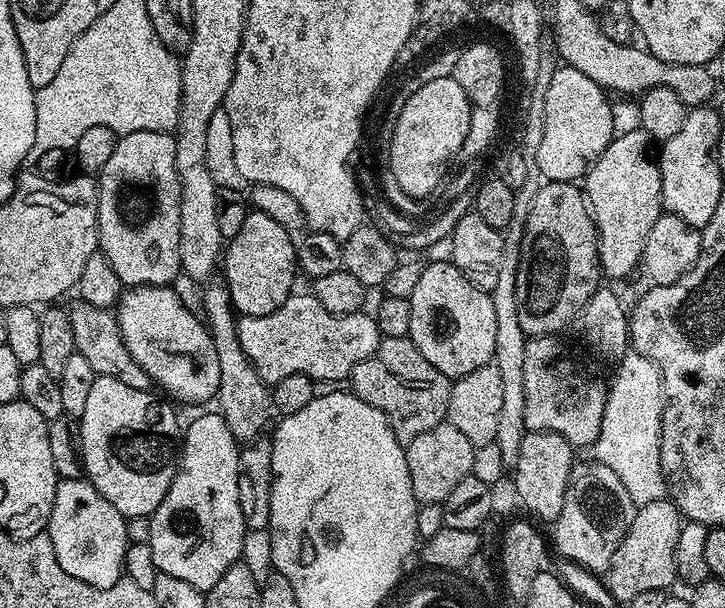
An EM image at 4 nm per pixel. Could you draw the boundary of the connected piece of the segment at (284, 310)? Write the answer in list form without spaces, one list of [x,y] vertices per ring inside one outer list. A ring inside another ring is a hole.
[[[293,294],[274,314],[240,316],[236,320],[237,338],[246,358],[268,386],[290,378],[290,374],[306,374],[313,381],[347,381],[354,366],[370,358],[382,339],[375,319],[364,315],[363,311],[330,314],[316,296]]]

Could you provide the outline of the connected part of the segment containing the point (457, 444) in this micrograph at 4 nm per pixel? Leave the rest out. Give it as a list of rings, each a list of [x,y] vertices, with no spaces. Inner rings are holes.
[[[442,423],[434,426],[434,430],[426,430],[426,434],[418,434],[414,442],[406,445],[406,462],[410,470],[410,482],[417,501],[423,504],[441,504],[462,482],[462,478],[469,476],[474,462],[474,446],[462,434],[462,430],[453,424]]]

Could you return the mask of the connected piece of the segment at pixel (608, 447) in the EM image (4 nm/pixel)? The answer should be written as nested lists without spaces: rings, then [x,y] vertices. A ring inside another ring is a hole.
[[[635,350],[623,353],[615,368],[616,377],[610,380],[608,389],[606,414],[602,414],[602,430],[598,434],[598,438],[591,444],[590,452],[598,463],[610,466],[610,470],[614,470],[614,474],[618,474],[622,486],[626,486],[630,498],[638,506],[658,502],[665,499],[668,491],[662,474],[662,454],[660,453],[660,431],[662,430],[662,414],[664,413],[664,383],[655,362]]]

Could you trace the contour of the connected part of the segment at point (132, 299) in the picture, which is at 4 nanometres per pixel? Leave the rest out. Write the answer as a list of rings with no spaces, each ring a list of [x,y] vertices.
[[[159,284],[129,287],[115,305],[114,315],[130,358],[146,370],[157,389],[165,388],[173,401],[204,404],[219,390],[218,353],[207,323],[184,305],[183,298],[174,289]]]

